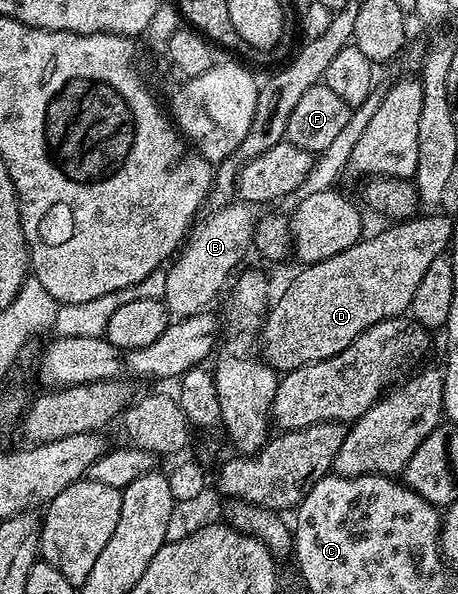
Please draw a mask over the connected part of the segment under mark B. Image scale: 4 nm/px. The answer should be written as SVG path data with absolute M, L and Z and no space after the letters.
M232 202L212 211L205 222L200 221L192 229L184 248L168 267L165 284L163 280L163 301L170 315L177 318L192 316L211 306L229 274L252 247L257 221L253 212L246 203Z

